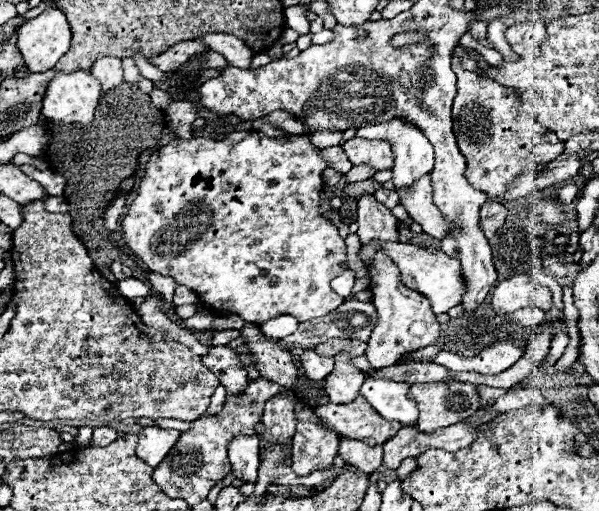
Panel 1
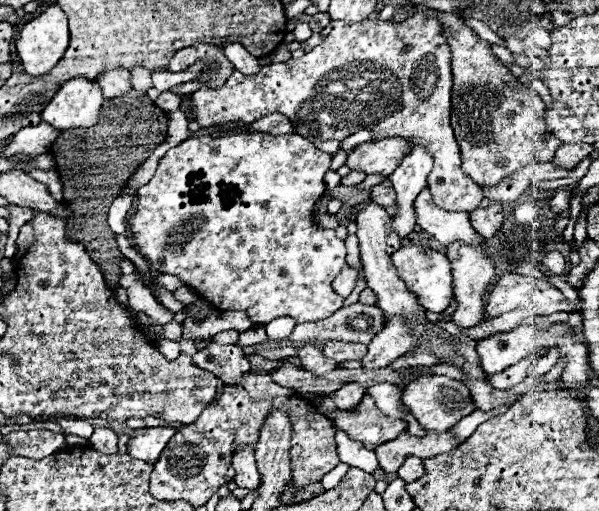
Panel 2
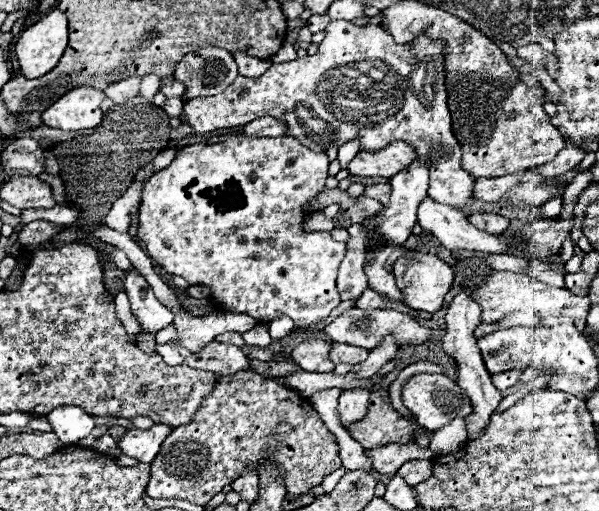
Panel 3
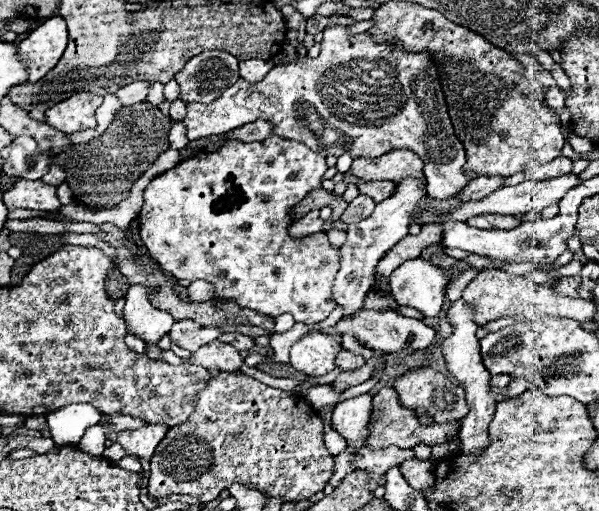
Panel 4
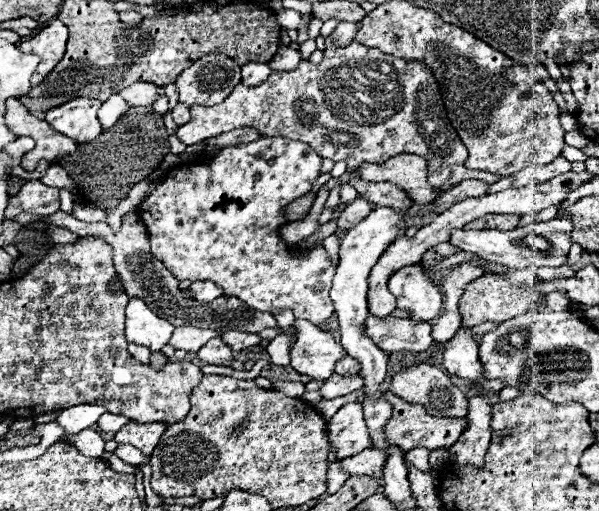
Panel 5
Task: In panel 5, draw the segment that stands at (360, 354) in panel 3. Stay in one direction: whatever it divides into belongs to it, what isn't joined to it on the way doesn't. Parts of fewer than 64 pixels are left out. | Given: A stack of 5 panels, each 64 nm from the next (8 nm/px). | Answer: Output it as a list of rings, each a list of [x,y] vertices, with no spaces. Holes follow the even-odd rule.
[[[350,356],[342,358],[342,360],[336,364],[336,374],[340,374],[340,376],[354,376],[354,374],[358,374],[358,372],[360,372],[360,364],[354,362]]]

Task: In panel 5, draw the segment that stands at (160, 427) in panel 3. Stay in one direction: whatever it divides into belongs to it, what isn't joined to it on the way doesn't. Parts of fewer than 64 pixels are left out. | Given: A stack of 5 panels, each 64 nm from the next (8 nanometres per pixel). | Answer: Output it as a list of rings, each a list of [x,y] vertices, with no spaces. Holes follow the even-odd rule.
[[[132,420],[116,432],[114,440],[118,444],[132,444],[144,456],[150,456],[160,436],[164,434],[164,430],[166,430],[166,424],[138,424]]]

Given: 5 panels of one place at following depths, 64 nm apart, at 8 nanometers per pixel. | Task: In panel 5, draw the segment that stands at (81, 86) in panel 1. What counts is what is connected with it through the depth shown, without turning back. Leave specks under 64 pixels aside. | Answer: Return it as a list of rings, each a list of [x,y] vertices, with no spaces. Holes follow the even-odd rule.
[[[74,98],[58,108],[46,112],[46,122],[64,136],[70,136],[76,144],[86,144],[102,134],[98,122],[98,110],[102,102],[92,98]]]

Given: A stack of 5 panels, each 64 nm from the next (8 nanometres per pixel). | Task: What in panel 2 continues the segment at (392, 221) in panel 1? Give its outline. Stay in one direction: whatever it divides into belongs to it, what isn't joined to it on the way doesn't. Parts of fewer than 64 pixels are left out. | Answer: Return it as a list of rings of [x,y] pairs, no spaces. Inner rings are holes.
[[[368,204],[356,218],[358,224],[358,232],[356,236],[360,238],[360,256],[362,256],[362,266],[364,266],[364,274],[366,274],[366,282],[368,288],[372,288],[378,296],[378,308],[386,312],[388,322],[382,328],[382,332],[378,332],[374,336],[374,340],[368,344],[368,354],[362,360],[362,368],[364,370],[378,370],[378,368],[386,368],[390,362],[394,362],[396,358],[400,358],[402,354],[410,352],[420,338],[426,336],[426,330],[432,328],[428,324],[424,324],[426,320],[426,310],[422,310],[414,298],[414,294],[410,294],[404,288],[404,282],[398,278],[396,268],[390,260],[390,256],[402,248],[398,234],[394,234],[388,226],[390,226],[390,216],[388,212],[378,206],[378,204]]]

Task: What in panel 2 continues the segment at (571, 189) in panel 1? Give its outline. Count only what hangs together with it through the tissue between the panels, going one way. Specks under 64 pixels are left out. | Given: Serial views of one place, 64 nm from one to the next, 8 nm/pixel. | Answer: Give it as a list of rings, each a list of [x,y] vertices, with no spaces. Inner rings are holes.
[[[558,190],[558,192],[554,194],[554,198],[550,200],[550,210],[558,214],[558,212],[562,212],[564,208],[568,208],[568,196],[570,196],[568,190]]]

